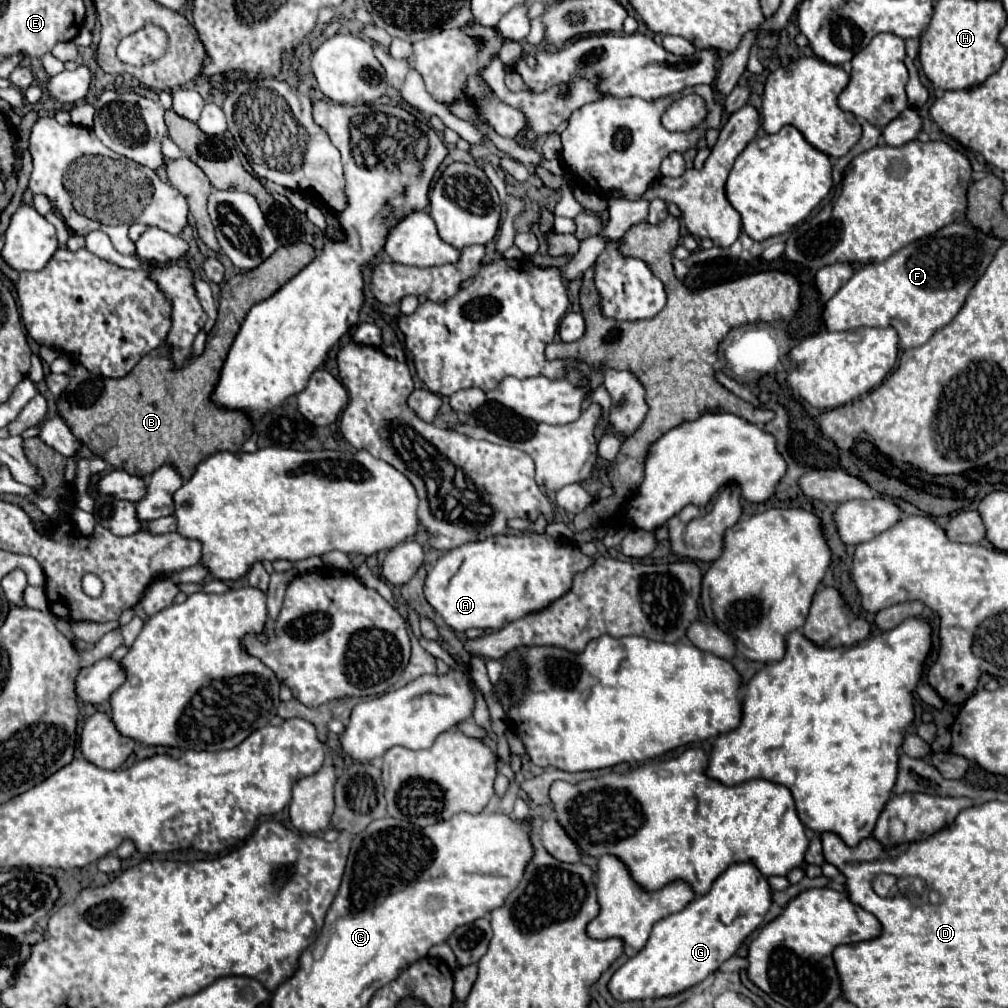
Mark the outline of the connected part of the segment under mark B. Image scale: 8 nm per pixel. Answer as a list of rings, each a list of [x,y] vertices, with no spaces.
[[[299,242],[293,246],[283,246],[277,248],[265,262],[261,262],[261,266],[243,274],[235,274],[223,282],[219,318],[213,330],[207,334],[205,350],[199,356],[191,356],[183,368],[175,368],[169,344],[161,344],[143,356],[141,362],[119,380],[91,374],[81,364],[75,364],[67,372],[71,378],[69,386],[57,400],[59,416],[67,422],[75,438],[91,446],[95,454],[99,454],[99,450],[93,446],[93,436],[97,436],[97,426],[101,424],[101,458],[111,466],[135,476],[147,476],[163,464],[173,464],[187,482],[193,476],[193,470],[207,456],[221,450],[239,452],[241,444],[253,434],[255,424],[249,414],[241,410],[229,410],[211,404],[211,394],[219,382],[221,366],[249,308],[275,294],[313,258],[315,250],[309,244]]]

